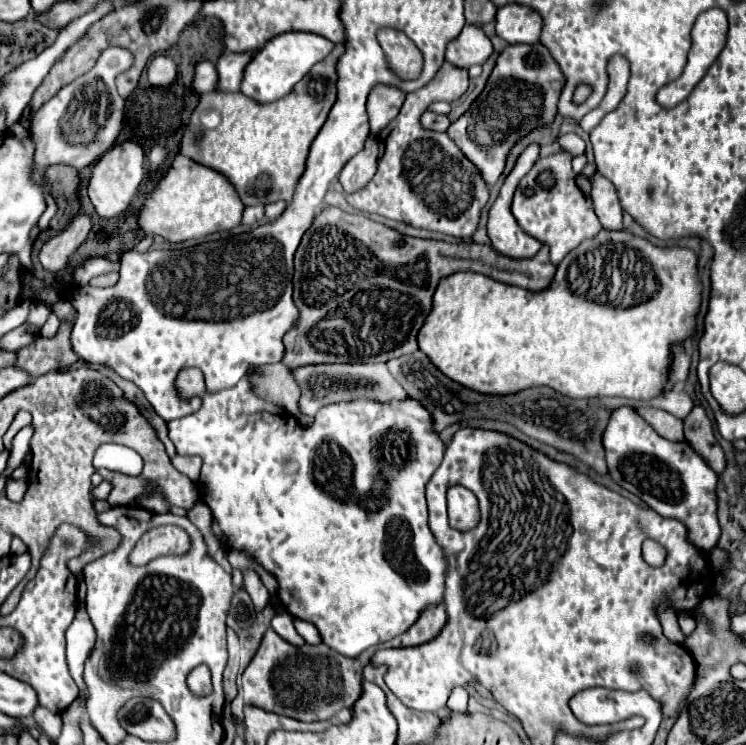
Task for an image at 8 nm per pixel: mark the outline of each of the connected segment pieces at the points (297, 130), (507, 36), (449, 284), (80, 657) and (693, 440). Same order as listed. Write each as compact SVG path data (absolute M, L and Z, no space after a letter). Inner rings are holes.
M335 44L335 48L317 62L299 84L295 84L293 92L271 104L259 104L245 98L241 92L211 92L201 96L189 124L183 128L179 152L221 172L235 186L245 206L277 200L289 202L293 188L303 174L309 146L337 98L335 58L339 58L339 54L343 54L343 44ZM207 110L217 110L221 114L221 124L213 130L207 130L201 124L201 114Z
M507 4L497 10L497 34L509 44L535 44L539 42L541 16L519 4Z
M601 230L599 236L581 242L571 254L563 258L559 264L559 270L553 278L553 282L541 290L541 292L531 292L523 290L519 286L503 284L493 278L487 278L483 274L475 272L455 272L447 278L443 278L437 284L437 290L433 294L433 308L427 314L427 320L423 322L423 328L417 334L417 344L419 350L433 360L433 364L445 374L451 376L451 380L467 386L467 388L477 388L479 392L495 392L495 394L511 394L511 392L521 392L523 388L531 386L551 386L565 396L571 398L589 398L589 396L623 396L623 398L633 398L633 400L651 400L655 398L667 384L667 360L669 360L669 346L673 340L685 340L693 330L695 330L695 314L699 310L699 292L701 292L701 282L697 278L697 254L689 248L661 248L651 244L645 238L639 238L631 232L619 230Z
M79 606L77 616L73 624L67 630L67 660L69 670L81 692L85 692L85 680L83 680L83 662L93 650L93 644L97 640L97 632L85 612L85 606Z
M695 406L695 410L691 410L691 414L685 416L683 426L685 426L687 444L707 462L707 466L711 470L715 470L717 474L723 472L725 456L723 456L723 450L713 436L711 420L707 418L705 410L701 406Z

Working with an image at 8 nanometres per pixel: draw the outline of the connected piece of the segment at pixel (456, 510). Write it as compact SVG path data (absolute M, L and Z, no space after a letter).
M455 485L449 488L446 497L449 525L452 528L473 528L477 525L480 511L478 500L475 500L473 492L462 485Z

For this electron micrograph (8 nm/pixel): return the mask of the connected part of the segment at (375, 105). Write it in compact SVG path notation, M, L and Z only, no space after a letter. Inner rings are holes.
M383 84L379 88L373 88L367 100L369 124L371 124L373 134L385 128L399 114L403 100L405 100L405 92L399 92L397 88L387 88Z

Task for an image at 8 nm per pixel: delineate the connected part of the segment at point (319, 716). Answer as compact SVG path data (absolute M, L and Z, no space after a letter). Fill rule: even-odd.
M271 628L268 630L271 632L263 636L257 654L241 676L240 686L245 706L259 704L263 710L293 716L301 722L319 722L329 720L343 708L351 708L361 698L361 672L363 666L371 660L375 648L365 650L357 658L347 658L333 648L327 648L325 644L305 644L303 648L297 648L289 642L283 642L281 636L277 636ZM281 702L283 708L279 708Z

